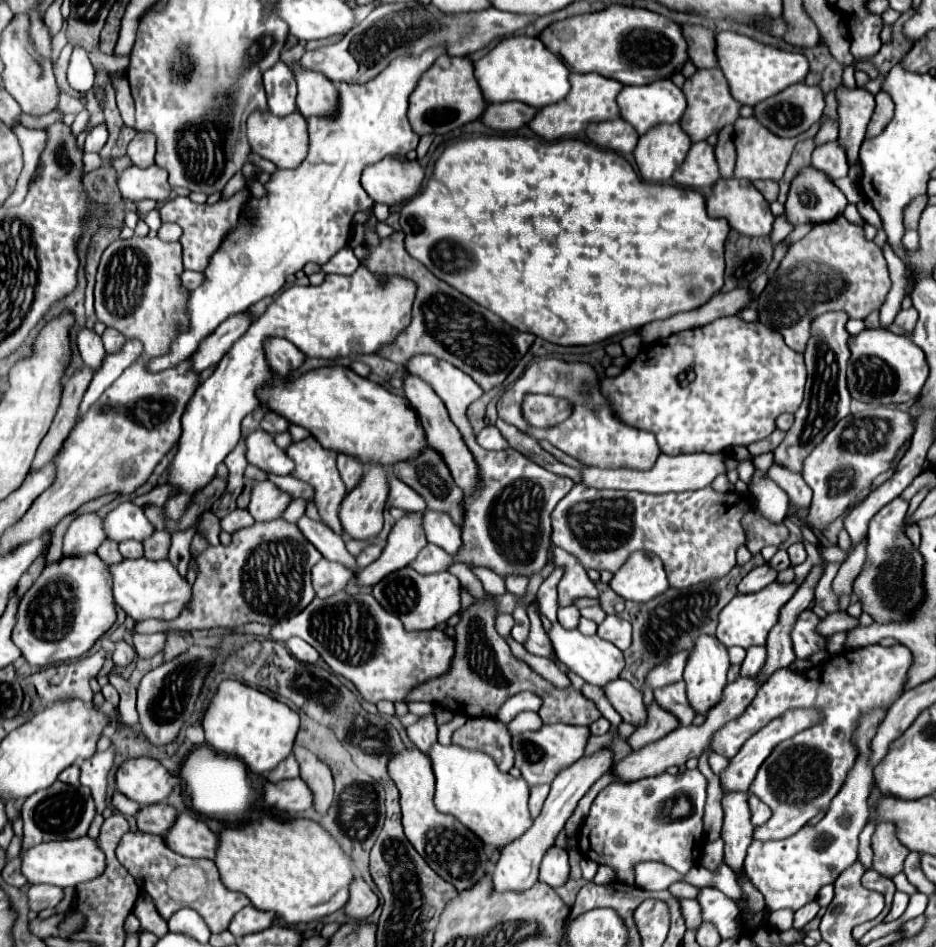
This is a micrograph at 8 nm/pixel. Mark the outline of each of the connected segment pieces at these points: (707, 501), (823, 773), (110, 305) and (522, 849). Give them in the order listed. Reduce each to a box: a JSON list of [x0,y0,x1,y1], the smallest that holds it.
[[551,485,749,589],[711,643,911,841],[95,237,189,357],[493,749,613,891]]

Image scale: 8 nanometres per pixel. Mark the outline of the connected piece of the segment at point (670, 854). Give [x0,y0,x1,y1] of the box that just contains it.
[577,769,707,885]

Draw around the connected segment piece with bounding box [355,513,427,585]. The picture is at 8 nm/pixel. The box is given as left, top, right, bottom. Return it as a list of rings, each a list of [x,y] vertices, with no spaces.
[[[405,513],[405,517],[393,525],[381,557],[359,571],[359,577],[355,577],[357,585],[375,585],[389,573],[407,567],[419,555],[427,545],[425,529],[421,529],[423,515],[425,513]]]

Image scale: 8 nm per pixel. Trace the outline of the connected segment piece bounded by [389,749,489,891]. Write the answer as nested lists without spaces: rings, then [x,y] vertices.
[[[403,749],[389,761],[389,777],[399,789],[401,795],[401,811],[403,811],[403,829],[411,845],[417,853],[429,863],[429,867],[455,885],[457,891],[463,891],[475,885],[485,873],[489,865],[489,857],[485,853],[485,845],[481,839],[471,833],[465,825],[461,825],[453,815],[439,813],[433,805],[435,793],[435,775],[431,769],[431,761],[419,749]]]

